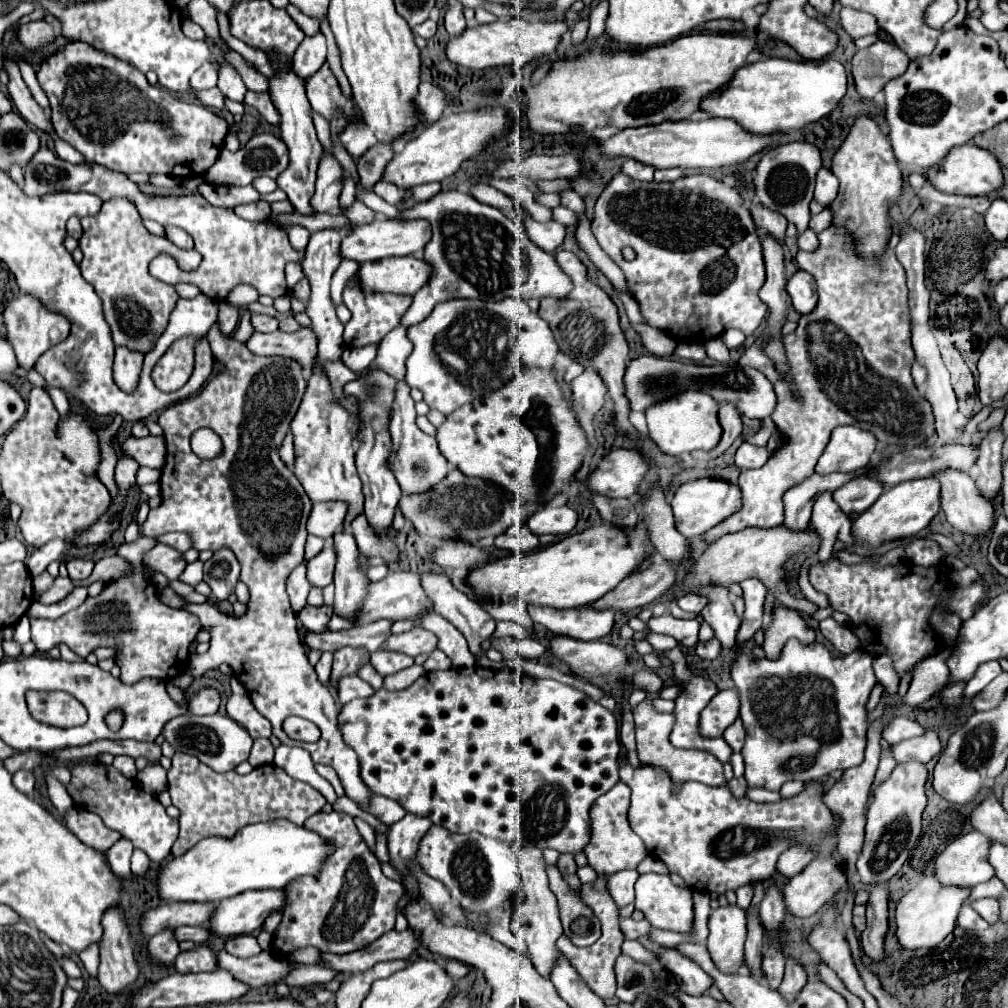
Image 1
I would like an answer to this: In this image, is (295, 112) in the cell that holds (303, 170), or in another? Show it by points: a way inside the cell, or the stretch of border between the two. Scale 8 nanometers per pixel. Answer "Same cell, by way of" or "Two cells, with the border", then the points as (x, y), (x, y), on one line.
Same cell, by way of (300, 126)

